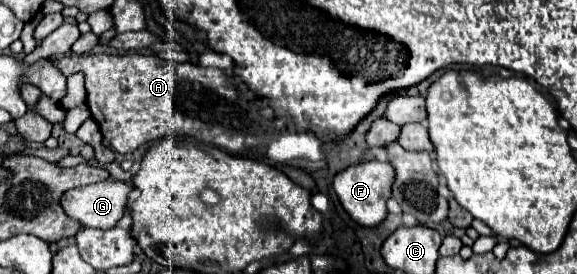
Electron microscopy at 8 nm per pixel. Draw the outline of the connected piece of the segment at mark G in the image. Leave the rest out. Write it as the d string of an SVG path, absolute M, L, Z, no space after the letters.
M103 180L99 184L87 184L87 186L73 188L73 190L65 192L61 198L61 206L69 218L79 220L83 226L107 230L107 228L113 228L123 218L123 214L127 212L127 196L131 190L133 190L133 186L127 182Z

